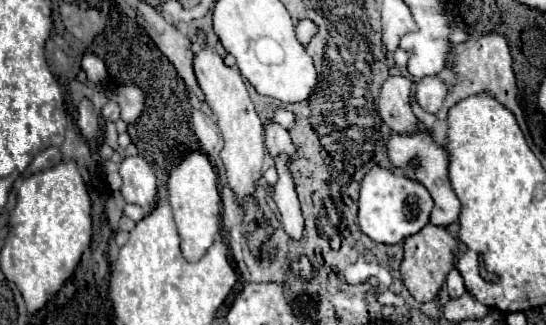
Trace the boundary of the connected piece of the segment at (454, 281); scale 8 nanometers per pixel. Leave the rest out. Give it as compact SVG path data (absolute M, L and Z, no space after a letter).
M456 268L448 274L446 284L450 298L460 297L466 292L464 281Z

